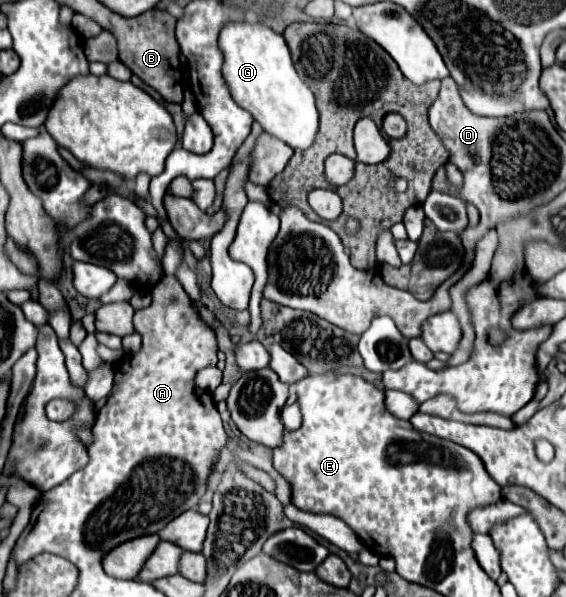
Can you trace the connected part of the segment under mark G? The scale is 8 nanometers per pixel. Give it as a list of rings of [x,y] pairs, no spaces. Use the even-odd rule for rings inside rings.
[[[227,23],[219,33],[219,47],[225,55],[225,81],[237,105],[247,109],[265,133],[293,149],[309,149],[317,137],[319,113],[311,89],[293,67],[283,35],[261,23]]]

